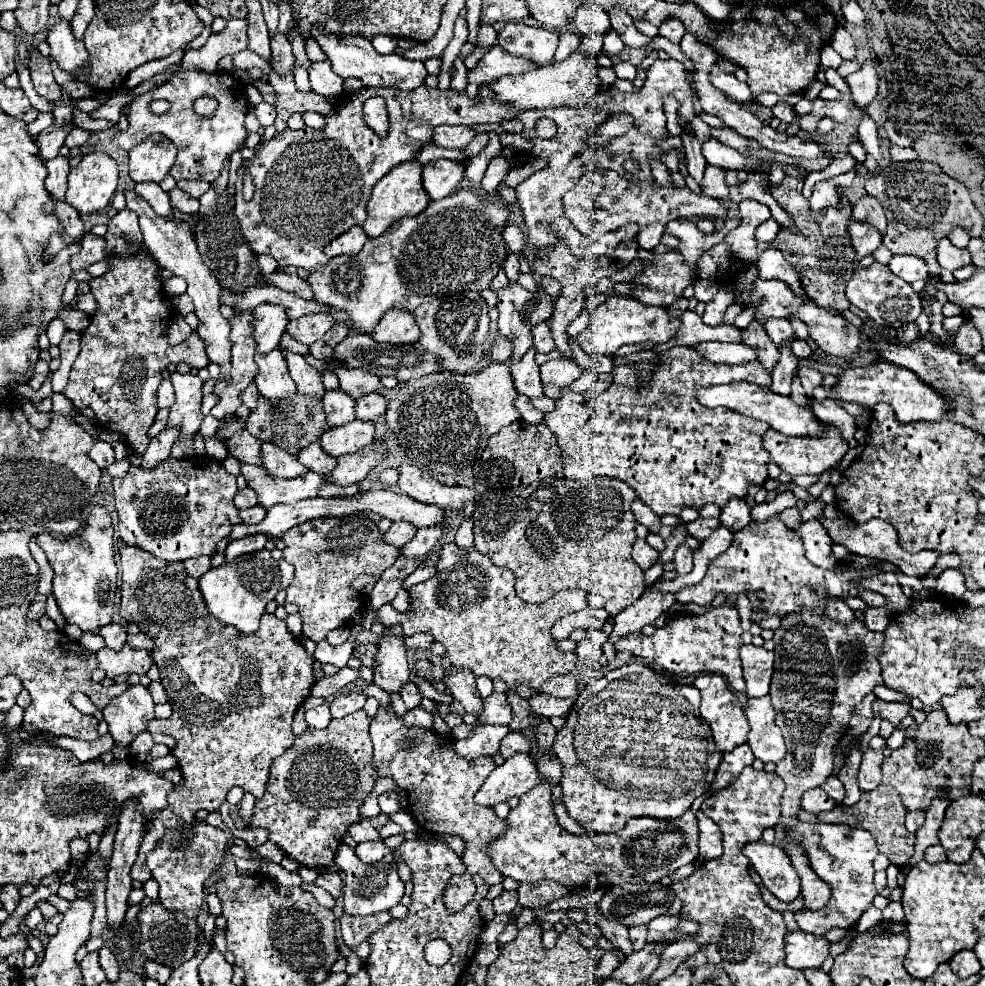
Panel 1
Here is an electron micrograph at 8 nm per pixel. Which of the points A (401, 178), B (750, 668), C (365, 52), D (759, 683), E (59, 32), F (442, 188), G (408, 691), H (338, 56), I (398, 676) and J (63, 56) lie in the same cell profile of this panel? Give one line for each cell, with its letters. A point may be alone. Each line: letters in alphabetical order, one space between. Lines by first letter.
A
B D
C H
E J
F
G
I

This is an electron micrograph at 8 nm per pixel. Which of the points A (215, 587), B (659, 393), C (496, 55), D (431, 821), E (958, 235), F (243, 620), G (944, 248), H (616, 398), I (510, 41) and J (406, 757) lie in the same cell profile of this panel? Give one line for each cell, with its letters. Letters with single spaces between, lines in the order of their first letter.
A F
B H
C
D J
E
G
I

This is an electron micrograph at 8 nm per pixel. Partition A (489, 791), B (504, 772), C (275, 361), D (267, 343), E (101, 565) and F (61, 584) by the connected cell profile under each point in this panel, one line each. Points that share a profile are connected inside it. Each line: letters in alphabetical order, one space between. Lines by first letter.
A B
C
D
E F

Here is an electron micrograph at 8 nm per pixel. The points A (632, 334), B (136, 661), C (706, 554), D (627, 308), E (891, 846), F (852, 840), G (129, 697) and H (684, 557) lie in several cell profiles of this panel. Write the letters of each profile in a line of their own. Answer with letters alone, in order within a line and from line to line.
A D
B
C
E
F
G
H

